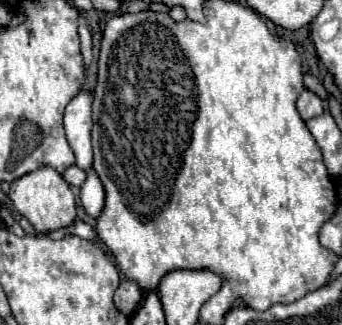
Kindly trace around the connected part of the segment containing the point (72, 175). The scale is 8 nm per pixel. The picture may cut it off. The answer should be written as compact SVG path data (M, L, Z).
M71 165L65 173L63 173L63 179L69 183L69 185L81 185L85 179L87 179L87 171L83 171L83 169L79 169L77 165Z

